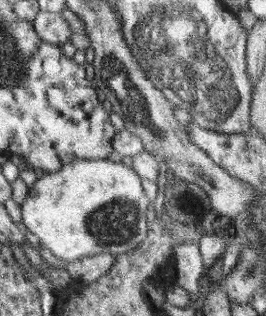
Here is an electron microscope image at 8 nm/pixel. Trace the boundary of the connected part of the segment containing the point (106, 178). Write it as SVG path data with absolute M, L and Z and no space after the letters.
M79 159L78 161L73 161L70 165L65 166L65 168L59 172L45 173L44 176L30 186L29 192L21 208L23 209L23 223L31 232L33 232L33 234L39 237L43 247L51 250L55 257L67 261L69 264L106 253L112 253L117 256L132 252L133 250L137 250L139 246L142 246L142 243L150 237L151 221L149 220L149 208L151 208L151 198L149 198L145 186L143 186L143 178L131 168L130 164L126 164L123 161L113 162L109 159Z

